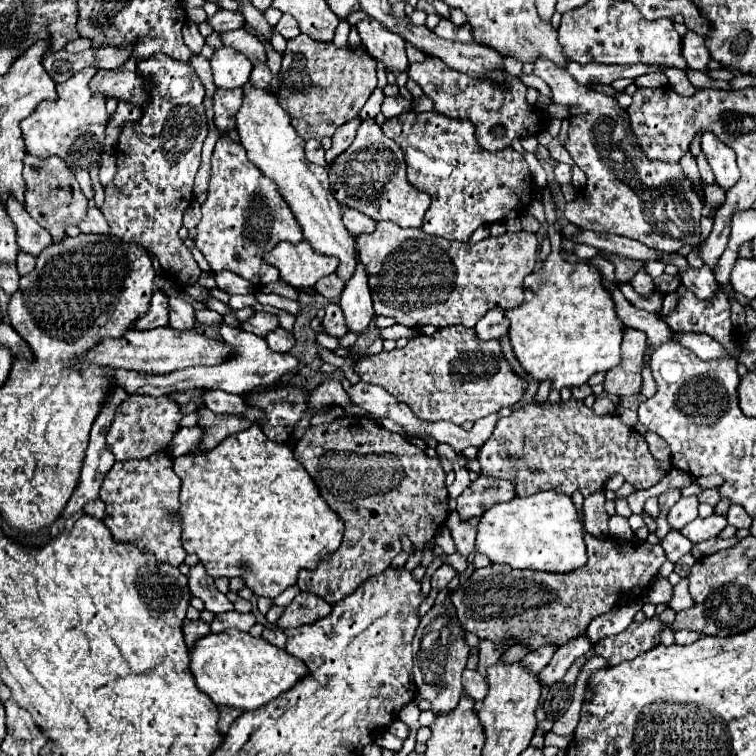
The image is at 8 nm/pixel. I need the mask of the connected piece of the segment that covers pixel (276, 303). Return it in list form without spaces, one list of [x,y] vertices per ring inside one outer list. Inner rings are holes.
[[[256,291],[254,293],[256,301],[260,305],[270,305],[270,307],[276,307],[276,309],[284,309],[288,311],[290,315],[296,315],[298,313],[298,301],[292,301],[292,299],[286,299],[286,297],[280,297],[280,295],[274,295],[274,293],[262,293],[262,291]]]

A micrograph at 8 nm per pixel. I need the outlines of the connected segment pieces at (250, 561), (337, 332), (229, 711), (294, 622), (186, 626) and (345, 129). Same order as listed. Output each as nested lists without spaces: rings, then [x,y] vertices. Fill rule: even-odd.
[[[260,425],[228,435],[218,447],[172,459],[176,475],[184,481],[180,491],[178,519],[182,525],[182,547],[196,553],[212,577],[244,577],[254,595],[276,597],[296,583],[300,569],[314,569],[320,559],[332,553],[344,533],[338,515],[322,501],[306,469],[294,459],[292,449],[266,439]]]
[[[326,305],[326,315],[322,319],[322,327],[328,335],[332,337],[342,337],[346,335],[346,323],[344,323],[344,315],[342,309],[338,305]]]
[[[218,707],[220,719],[218,719],[218,731],[220,735],[226,735],[228,727],[232,725],[234,719],[238,719],[242,715],[242,709],[232,709],[232,707]]]
[[[298,593],[294,597],[294,601],[286,607],[284,615],[276,621],[276,625],[280,629],[288,629],[288,627],[300,627],[304,623],[314,623],[322,617],[326,617],[332,611],[332,605],[318,599],[318,595],[310,595],[310,593]]]
[[[184,619],[184,623],[182,623],[182,631],[184,631],[184,641],[186,641],[188,649],[192,649],[194,643],[196,643],[198,639],[202,639],[204,635],[210,633],[210,625],[204,623],[202,619],[198,619],[198,621]]]
[[[356,117],[356,119],[352,119],[350,123],[344,123],[344,125],[334,133],[334,137],[332,137],[332,147],[326,151],[326,161],[328,161],[328,163],[332,163],[334,157],[338,157],[338,155],[354,141],[360,123],[362,123],[362,119]]]

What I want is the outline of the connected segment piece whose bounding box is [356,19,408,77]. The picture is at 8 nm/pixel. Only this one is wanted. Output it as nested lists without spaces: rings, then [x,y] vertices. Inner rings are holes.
[[[364,19],[356,25],[360,39],[368,53],[384,65],[394,77],[402,71],[408,69],[408,59],[406,59],[406,49],[404,49],[404,39],[388,27],[382,27],[382,23],[374,19]]]

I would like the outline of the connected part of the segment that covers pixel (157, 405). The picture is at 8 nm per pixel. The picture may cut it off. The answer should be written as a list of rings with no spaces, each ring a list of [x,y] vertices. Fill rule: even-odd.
[[[128,395],[118,407],[116,417],[110,425],[106,435],[106,445],[116,457],[116,461],[130,461],[130,459],[146,459],[152,453],[168,451],[172,437],[180,429],[182,421],[180,405],[172,399],[172,395],[164,397],[150,397],[150,395]]]

